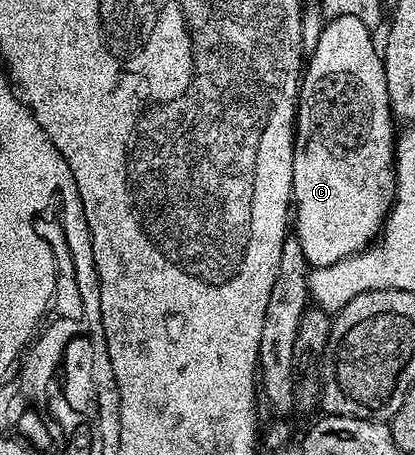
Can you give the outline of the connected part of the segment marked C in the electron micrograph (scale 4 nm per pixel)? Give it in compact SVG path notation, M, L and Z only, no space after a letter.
M338 16L329 18L324 23L322 32L318 36L318 44L307 55L306 65L302 70L298 101L296 103L296 116L294 119L294 137L292 140L292 155L294 156L294 172L292 173L292 197L294 199L294 236L298 244L302 244L302 252L306 256L309 267L325 266L331 262L337 262L357 254L359 250L367 250L375 243L387 218L389 210L392 209L396 197L396 151L398 143L392 135L394 119L390 112L390 100L386 96L386 72L384 71L384 60L378 49L378 42L374 39L373 31L368 30L357 17Z

